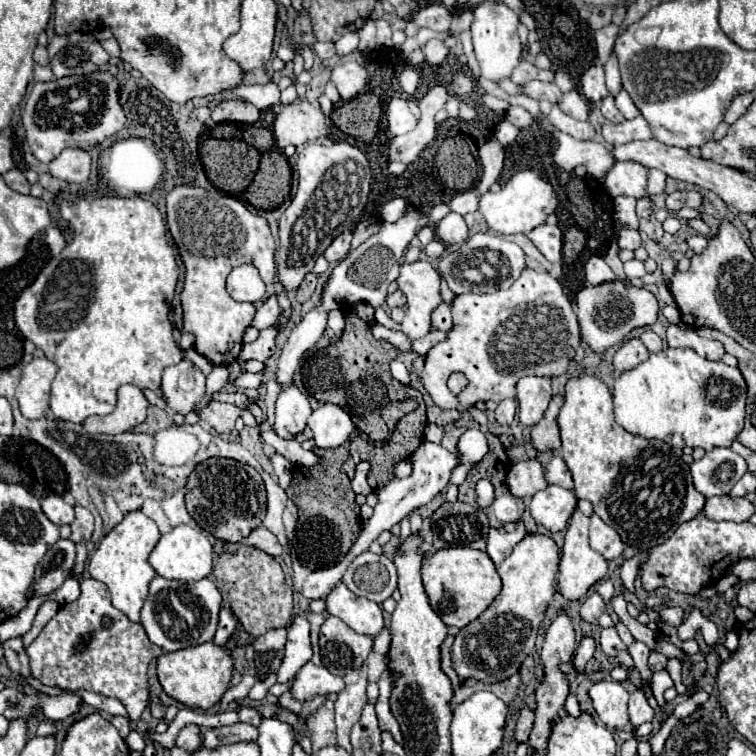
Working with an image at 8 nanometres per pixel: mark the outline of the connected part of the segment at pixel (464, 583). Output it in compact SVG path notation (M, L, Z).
M468 546L436 550L422 564L422 582L432 610L442 618L446 626L464 628L468 622L476 620L500 594L500 576L494 562L482 550Z

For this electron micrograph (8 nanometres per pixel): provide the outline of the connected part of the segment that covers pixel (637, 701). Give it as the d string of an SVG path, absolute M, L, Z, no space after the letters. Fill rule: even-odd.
M644 684L630 694L630 722L634 728L638 728L644 722L650 722L654 718L654 710L648 706L646 702L646 694L644 694Z

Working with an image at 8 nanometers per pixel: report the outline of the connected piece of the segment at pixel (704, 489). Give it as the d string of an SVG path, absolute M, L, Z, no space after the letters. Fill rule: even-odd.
M714 448L698 462L690 464L694 488L704 498L722 496L746 474L746 460L730 448Z

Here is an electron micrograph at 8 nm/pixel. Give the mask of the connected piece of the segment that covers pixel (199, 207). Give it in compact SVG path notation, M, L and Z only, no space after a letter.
M176 186L166 196L166 222L186 266L184 288L180 292L184 312L182 332L194 334L194 350L208 362L230 366L238 360L244 330L250 326L256 308L252 303L234 302L226 294L226 276L238 264L254 264L264 282L274 282L276 244L268 220L230 194L220 192L218 198L218 190Z

